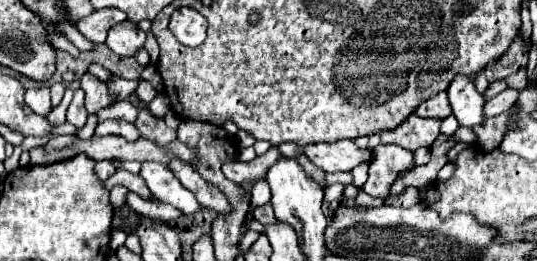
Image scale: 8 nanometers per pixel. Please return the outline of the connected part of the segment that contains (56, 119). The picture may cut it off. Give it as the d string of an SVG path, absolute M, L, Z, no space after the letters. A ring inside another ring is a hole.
M66 88L59 106L54 108L48 115L46 115L46 118L52 125L59 126L66 122L66 112L72 97L73 91L70 88Z

